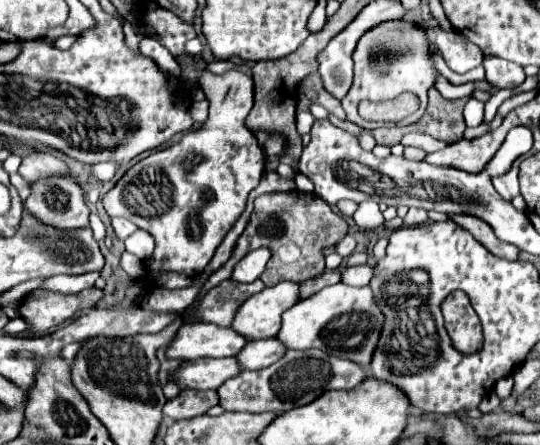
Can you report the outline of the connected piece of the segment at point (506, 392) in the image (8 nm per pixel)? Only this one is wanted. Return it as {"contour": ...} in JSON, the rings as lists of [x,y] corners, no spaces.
{"contour":[[[508,377],[508,379],[500,381],[500,383],[496,383],[494,391],[496,391],[496,395],[504,401],[504,399],[508,399],[508,397],[510,397],[510,393],[512,393],[512,385],[514,385],[514,379],[512,379],[512,377]]]}

